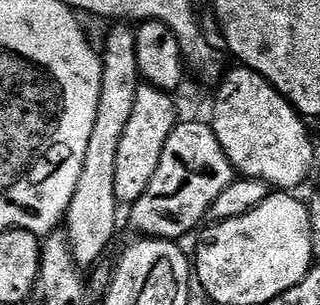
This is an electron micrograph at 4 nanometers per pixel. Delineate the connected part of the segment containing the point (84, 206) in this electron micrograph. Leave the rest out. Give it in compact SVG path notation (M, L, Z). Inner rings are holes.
M111 31L107 44L101 47L103 76L99 82L97 121L93 121L93 133L89 133L89 145L85 149L85 161L81 165L81 177L77 177L77 189L65 216L65 234L71 255L80 269L94 268L103 250L115 239L119 227L119 195L115 185L117 171L117 145L121 145L121 133L129 125L133 113L133 101L141 85L137 65L135 31Z

